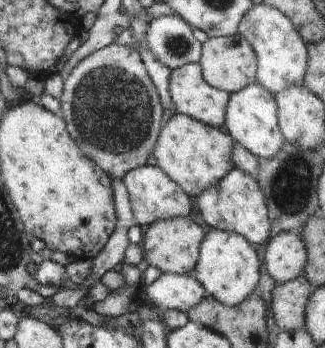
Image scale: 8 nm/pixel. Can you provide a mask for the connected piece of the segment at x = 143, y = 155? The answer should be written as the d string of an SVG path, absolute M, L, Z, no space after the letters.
M111 43L93 51L73 67L64 81L63 93L59 101L61 116L71 139L110 178L122 179L127 171L147 163L161 133L164 108L137 50Z

